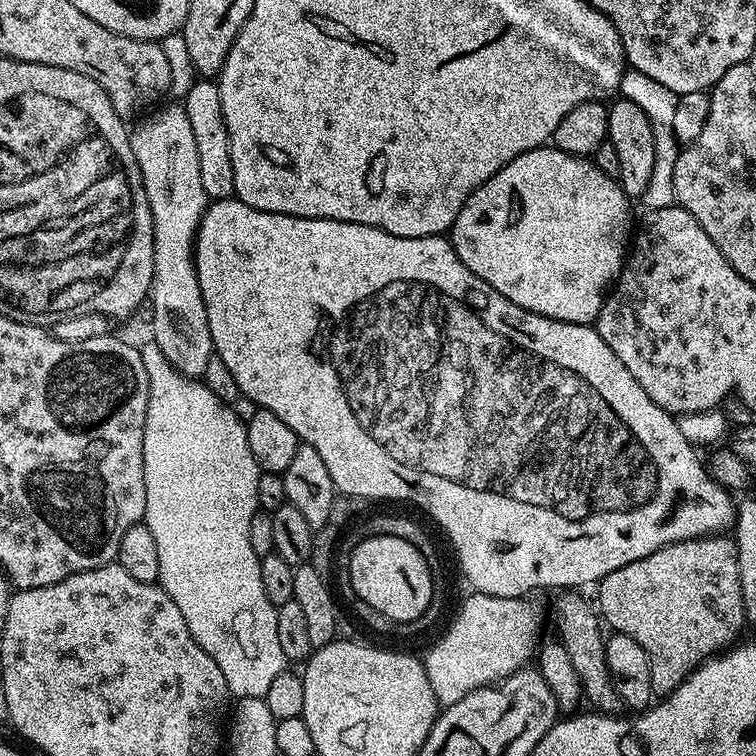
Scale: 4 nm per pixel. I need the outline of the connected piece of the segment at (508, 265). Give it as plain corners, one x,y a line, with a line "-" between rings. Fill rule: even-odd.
555,146
535,148
526,154
518,154
514,162
502,166
498,174
494,174
485,184
478,186
466,198
462,210
458,210
458,218
450,229
450,243
457,261
460,260
469,268
472,276
482,278
482,282
489,284
498,294
502,294
510,302
514,302
519,308
533,312
539,316
545,316
551,320
561,320
567,324
592,324
596,315
602,310
606,293
615,285
617,276
624,268
626,253
630,248
630,237
634,232
634,220
632,224
632,208
630,197
620,189
619,180
610,178
598,170
598,166
591,159
583,156
571,156

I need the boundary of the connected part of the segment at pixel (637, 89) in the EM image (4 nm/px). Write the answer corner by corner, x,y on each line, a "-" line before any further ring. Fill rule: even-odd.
629,67
620,83
619,95
623,99
635,102
650,118
650,127
654,129
654,171
650,174
650,186
646,186
642,197
645,209
670,208
676,204
674,194
674,162
678,162
681,145
674,138
674,106
677,96
674,90
662,86
662,82
654,82
647,74
642,74
637,68

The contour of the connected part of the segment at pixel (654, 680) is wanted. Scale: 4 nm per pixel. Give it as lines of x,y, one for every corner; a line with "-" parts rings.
728,534
699,536
686,542
674,542
670,546
662,546
662,550
658,550
646,558
638,558
638,562
630,562
630,566
622,566
618,570
606,574
606,578
600,581
598,585
598,591
600,591
598,612
602,617
603,623
607,627
609,624
612,627
611,631
613,633
625,632
630,638
634,638
634,642
638,642
638,646
642,646
642,650
646,650
646,654
650,658
650,682
652,683
652,691
660,698
669,696
700,665
711,660
713,656
733,647
741,639
741,637
739,638
740,631
746,628
744,599
742,598
742,578
740,577
740,567
738,566
738,558
736,557
736,541

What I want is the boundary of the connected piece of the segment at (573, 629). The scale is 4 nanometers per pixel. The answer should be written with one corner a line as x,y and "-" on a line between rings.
564,590
559,593
560,596
556,600
556,605
552,608
552,620
556,623
555,635
558,637
558,641
565,648
566,653
570,656
571,665
574,666
578,678
581,680
581,690
585,699
589,702
595,702
593,704
599,711
605,715
615,715
619,713
624,706
623,700
617,693
616,684
610,678
609,666
606,664
606,652
605,652
605,635
602,634
602,622
595,610
595,607
588,605
588,600
576,590

